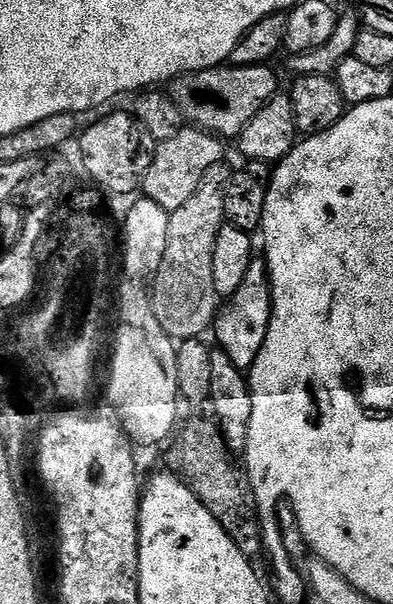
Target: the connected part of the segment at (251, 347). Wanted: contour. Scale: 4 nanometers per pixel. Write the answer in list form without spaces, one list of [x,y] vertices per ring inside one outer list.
[[[254,258],[238,290],[219,305],[214,321],[215,347],[224,351],[238,369],[251,370],[266,342],[271,317],[272,281],[268,279],[268,266],[263,259]]]

